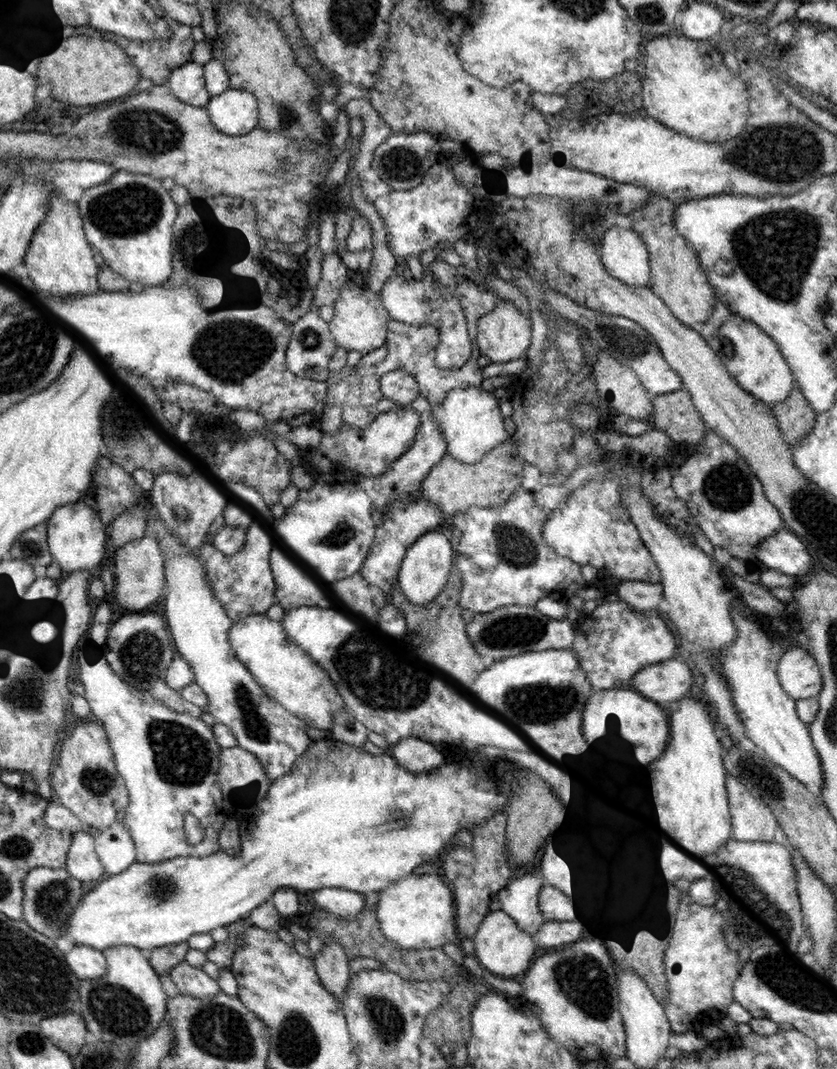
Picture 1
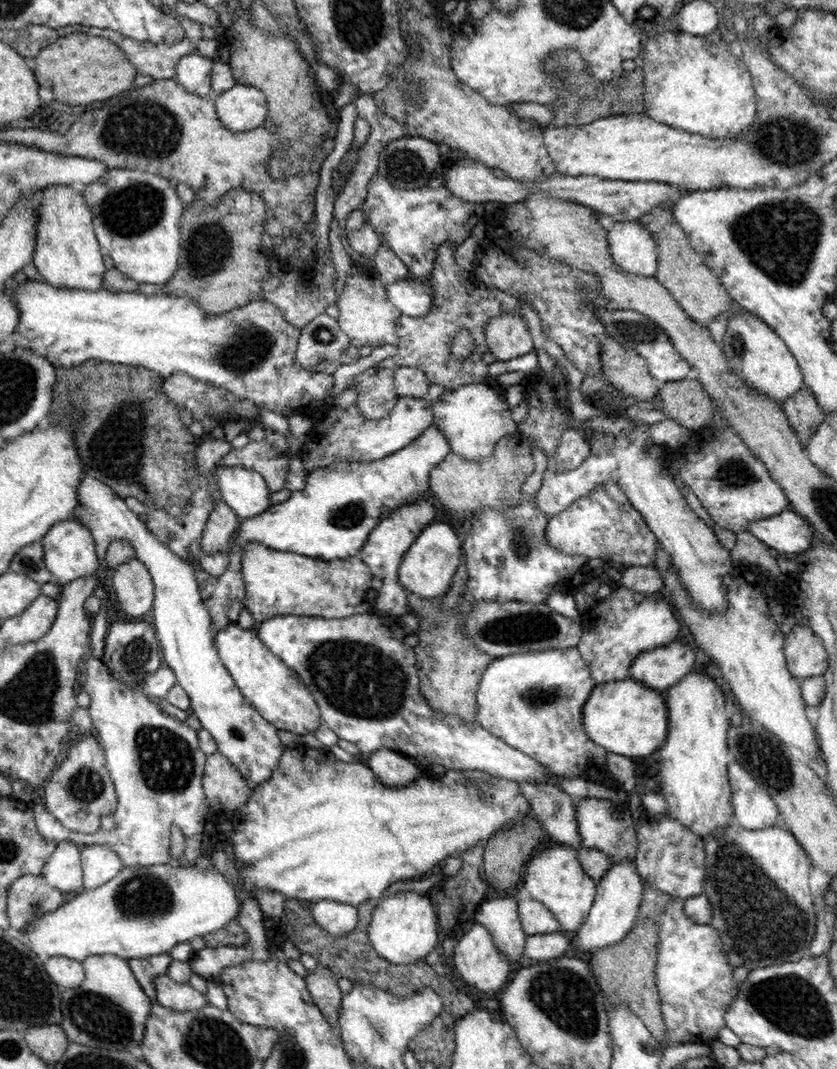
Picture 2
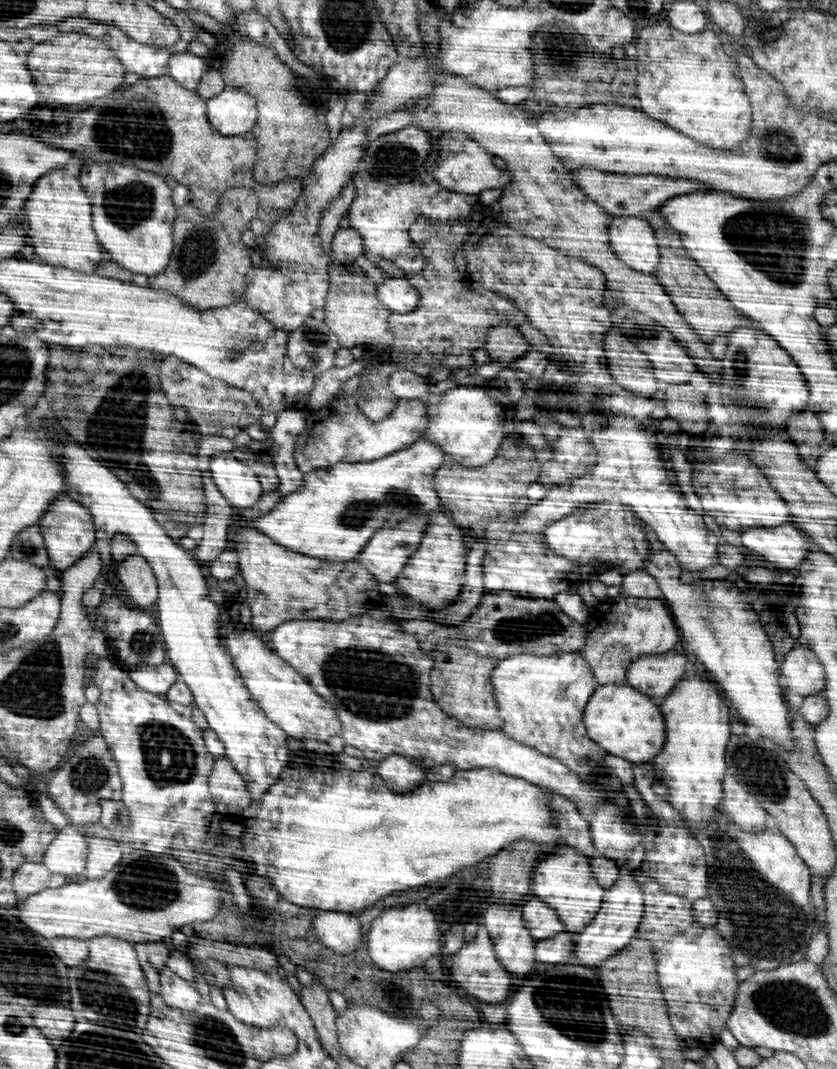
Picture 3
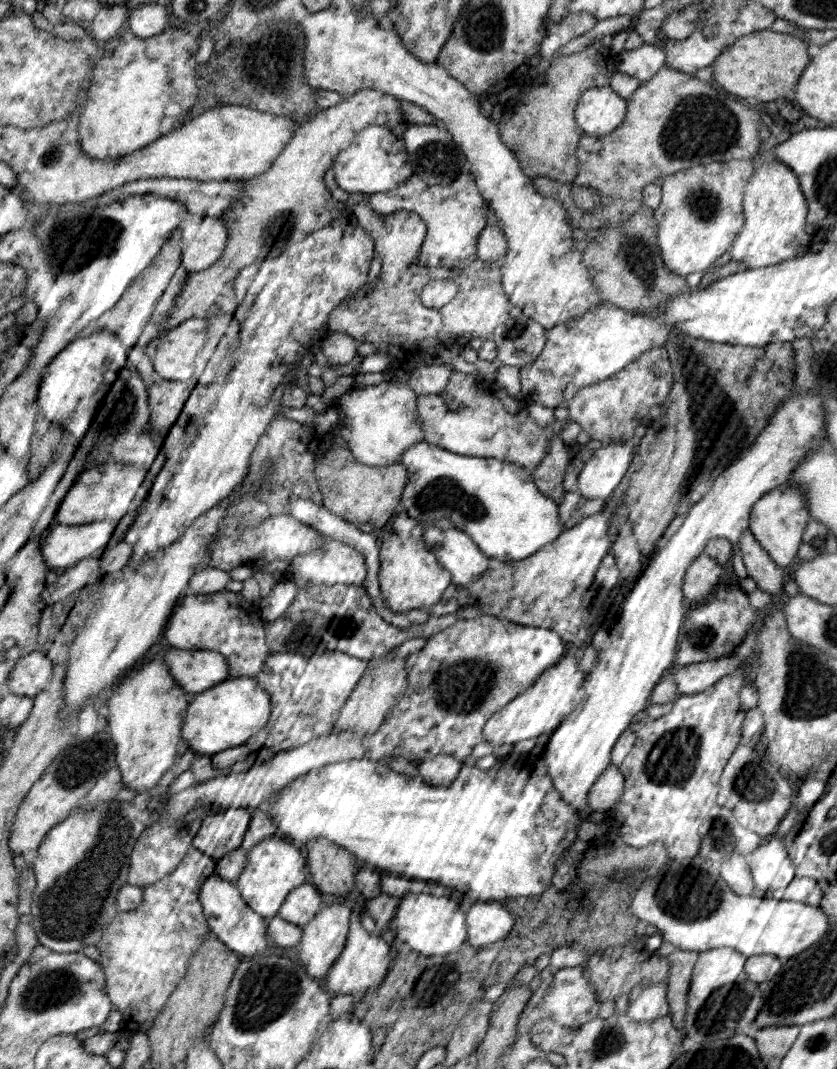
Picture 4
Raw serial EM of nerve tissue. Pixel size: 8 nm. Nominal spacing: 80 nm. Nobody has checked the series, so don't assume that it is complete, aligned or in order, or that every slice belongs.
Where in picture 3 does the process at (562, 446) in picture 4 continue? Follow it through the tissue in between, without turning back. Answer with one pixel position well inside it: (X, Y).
(291, 424)

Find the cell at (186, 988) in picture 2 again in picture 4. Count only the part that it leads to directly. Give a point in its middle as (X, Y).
(652, 1003)

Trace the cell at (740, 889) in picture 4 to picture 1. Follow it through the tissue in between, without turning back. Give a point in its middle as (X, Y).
(116, 848)

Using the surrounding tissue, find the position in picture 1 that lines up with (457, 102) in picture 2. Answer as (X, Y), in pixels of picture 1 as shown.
(456, 92)

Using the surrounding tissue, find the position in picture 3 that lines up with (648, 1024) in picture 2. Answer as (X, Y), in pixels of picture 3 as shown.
(654, 1027)

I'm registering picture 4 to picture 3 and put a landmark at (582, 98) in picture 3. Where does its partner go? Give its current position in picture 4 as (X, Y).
(248, 102)

